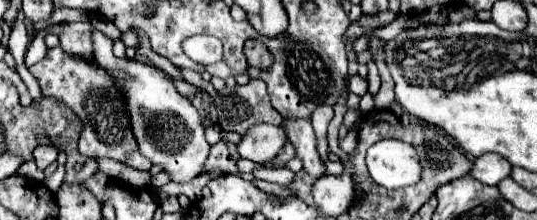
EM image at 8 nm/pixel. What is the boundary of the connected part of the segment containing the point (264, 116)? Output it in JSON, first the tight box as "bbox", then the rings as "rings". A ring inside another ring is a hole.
{"bbox":[213,79,283,135],"rings":[[[251,79],[247,85],[217,91],[217,97],[213,99],[213,115],[223,133],[233,131],[239,135],[255,123],[281,125],[283,121],[283,117],[273,109],[267,87],[261,79]]]}

